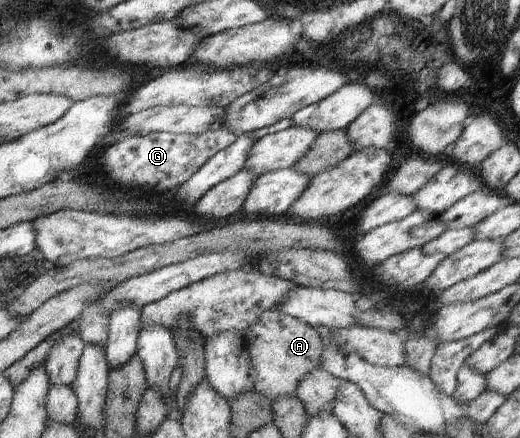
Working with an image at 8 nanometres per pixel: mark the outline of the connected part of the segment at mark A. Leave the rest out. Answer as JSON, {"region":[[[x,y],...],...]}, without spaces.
{"region":[[[275,309],[263,311],[260,319],[245,330],[244,340],[256,372],[254,390],[263,393],[270,400],[285,395],[295,397],[300,379],[322,364],[322,340],[314,327]]]}

